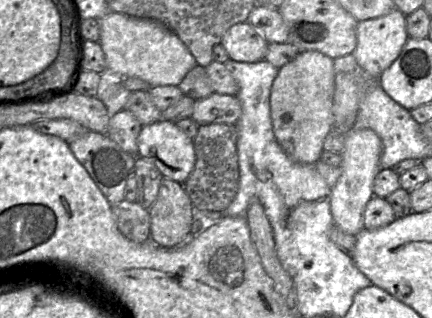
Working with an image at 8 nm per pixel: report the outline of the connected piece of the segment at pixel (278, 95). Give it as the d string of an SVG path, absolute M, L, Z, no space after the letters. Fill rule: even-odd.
M300 51L289 63L279 68L270 95L271 118L275 137L283 150L296 162L316 164L324 152L324 140L333 129L335 91L334 59L318 51Z

